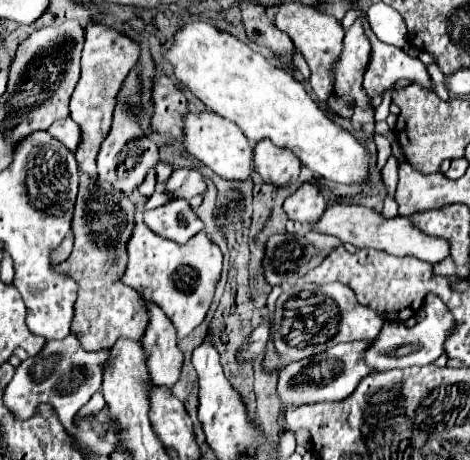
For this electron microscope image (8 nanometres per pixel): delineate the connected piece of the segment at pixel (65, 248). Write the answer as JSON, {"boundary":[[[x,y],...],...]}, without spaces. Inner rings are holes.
{"boundary":[[[67,235],[65,241],[61,241],[61,245],[55,247],[55,251],[51,253],[51,261],[53,261],[53,263],[61,263],[61,261],[65,261],[65,259],[71,255],[72,249],[73,236]]]}

